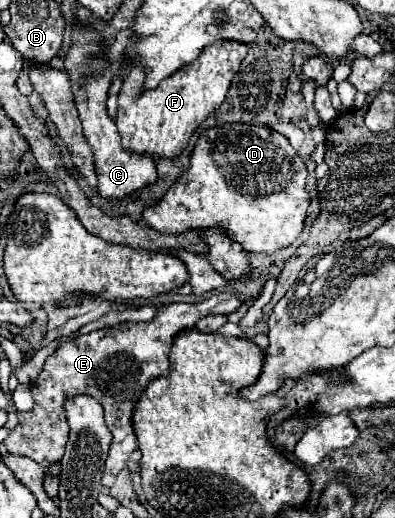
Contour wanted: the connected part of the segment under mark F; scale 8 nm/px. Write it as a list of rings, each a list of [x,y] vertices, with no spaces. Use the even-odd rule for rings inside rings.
[[[216,42],[204,48],[194,64],[180,68],[154,90],[140,92],[140,82],[128,82],[126,78],[118,96],[116,116],[118,134],[126,152],[162,158],[180,156],[200,122],[204,122],[224,102],[228,86],[238,72],[246,50],[248,46],[238,42]]]

